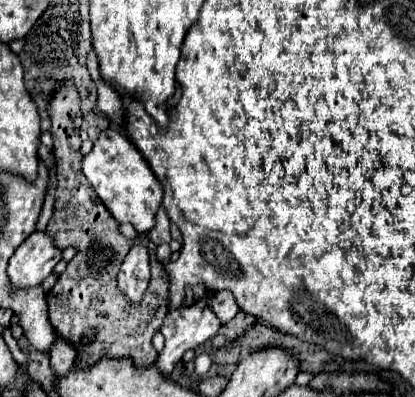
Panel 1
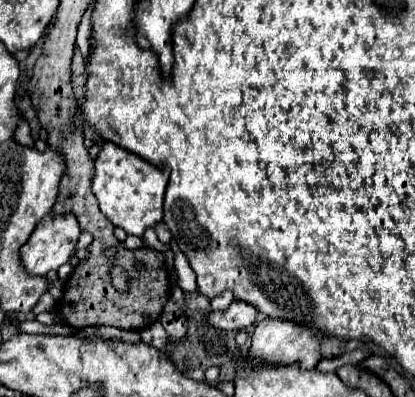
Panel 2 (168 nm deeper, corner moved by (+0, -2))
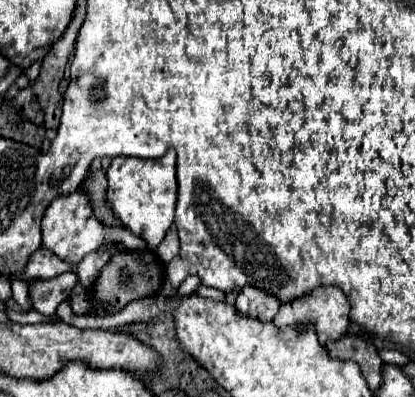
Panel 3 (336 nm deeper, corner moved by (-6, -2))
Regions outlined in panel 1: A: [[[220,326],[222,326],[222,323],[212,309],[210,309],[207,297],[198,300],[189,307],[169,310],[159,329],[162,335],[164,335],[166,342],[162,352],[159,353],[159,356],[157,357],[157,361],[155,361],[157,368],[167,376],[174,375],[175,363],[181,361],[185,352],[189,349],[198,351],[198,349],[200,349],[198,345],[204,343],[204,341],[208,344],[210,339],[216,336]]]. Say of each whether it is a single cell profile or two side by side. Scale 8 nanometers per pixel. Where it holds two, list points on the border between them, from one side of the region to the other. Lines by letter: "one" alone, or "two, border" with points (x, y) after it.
A: one

